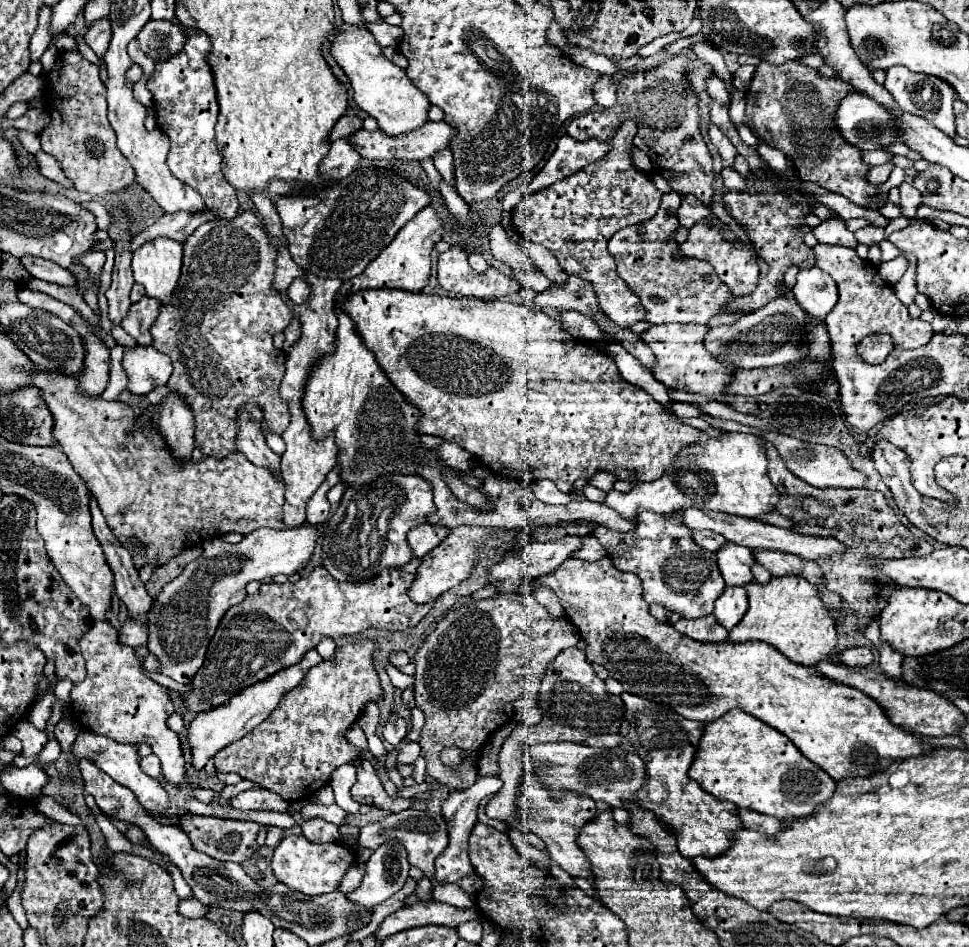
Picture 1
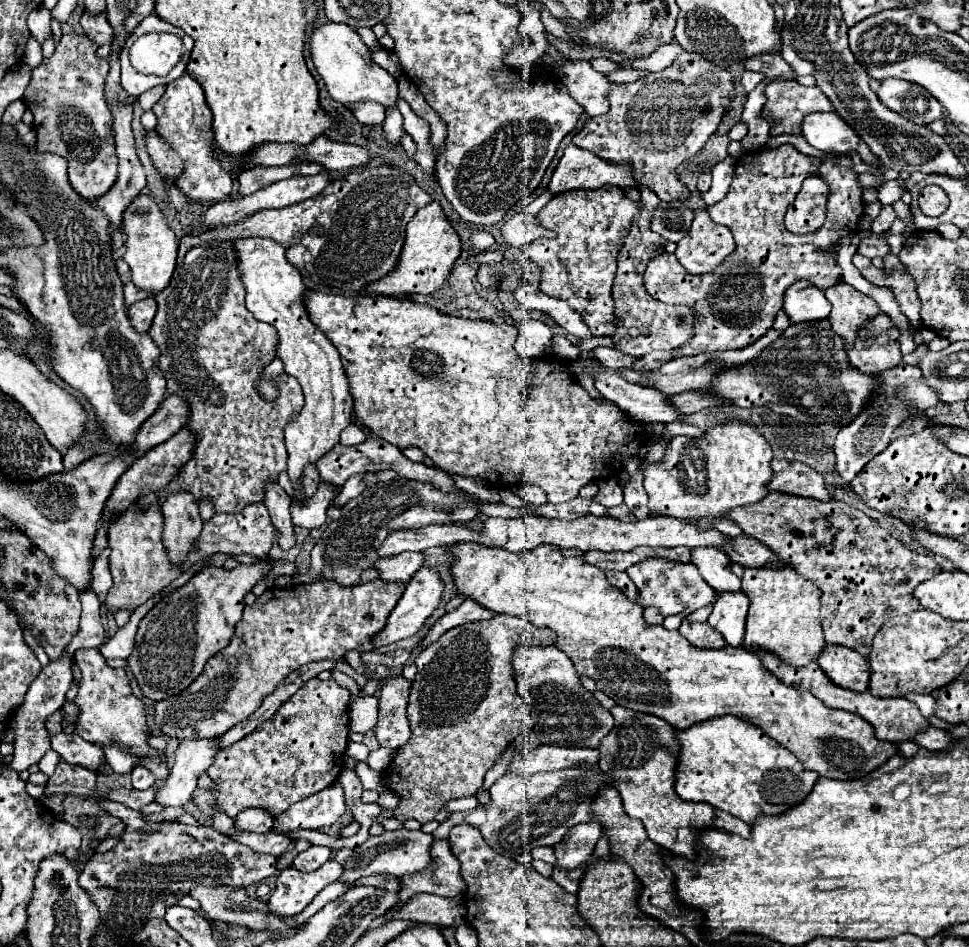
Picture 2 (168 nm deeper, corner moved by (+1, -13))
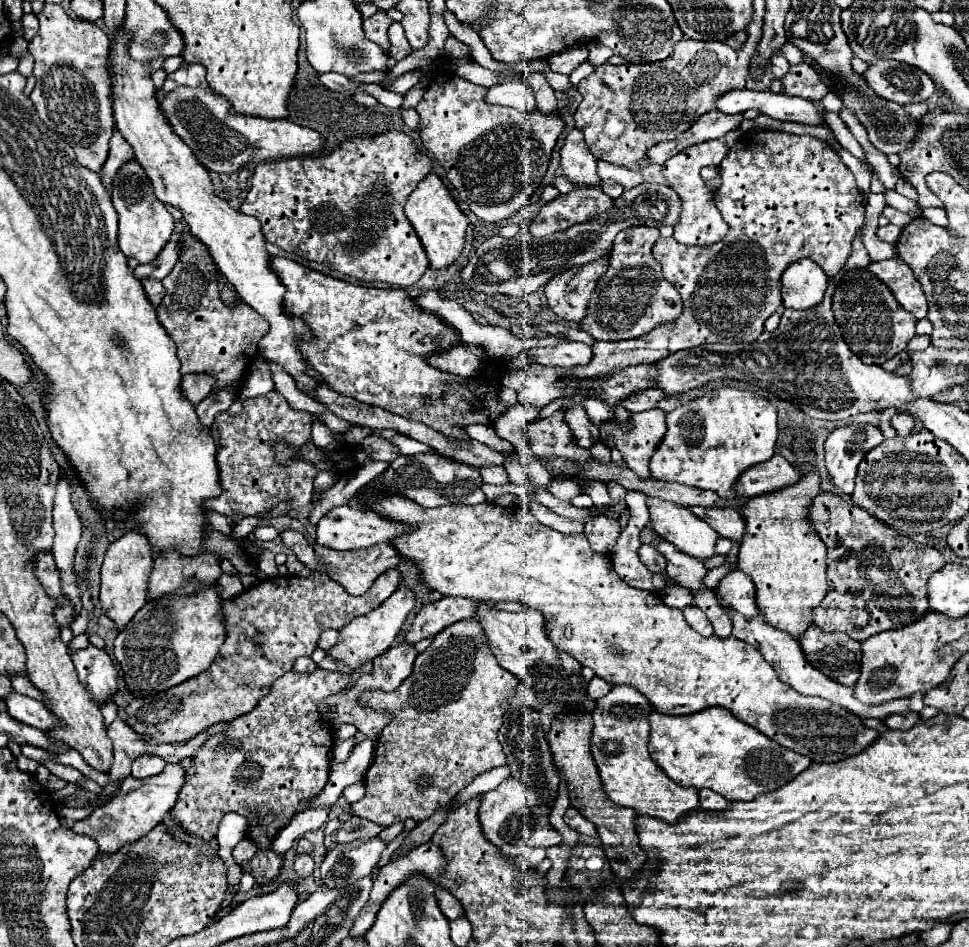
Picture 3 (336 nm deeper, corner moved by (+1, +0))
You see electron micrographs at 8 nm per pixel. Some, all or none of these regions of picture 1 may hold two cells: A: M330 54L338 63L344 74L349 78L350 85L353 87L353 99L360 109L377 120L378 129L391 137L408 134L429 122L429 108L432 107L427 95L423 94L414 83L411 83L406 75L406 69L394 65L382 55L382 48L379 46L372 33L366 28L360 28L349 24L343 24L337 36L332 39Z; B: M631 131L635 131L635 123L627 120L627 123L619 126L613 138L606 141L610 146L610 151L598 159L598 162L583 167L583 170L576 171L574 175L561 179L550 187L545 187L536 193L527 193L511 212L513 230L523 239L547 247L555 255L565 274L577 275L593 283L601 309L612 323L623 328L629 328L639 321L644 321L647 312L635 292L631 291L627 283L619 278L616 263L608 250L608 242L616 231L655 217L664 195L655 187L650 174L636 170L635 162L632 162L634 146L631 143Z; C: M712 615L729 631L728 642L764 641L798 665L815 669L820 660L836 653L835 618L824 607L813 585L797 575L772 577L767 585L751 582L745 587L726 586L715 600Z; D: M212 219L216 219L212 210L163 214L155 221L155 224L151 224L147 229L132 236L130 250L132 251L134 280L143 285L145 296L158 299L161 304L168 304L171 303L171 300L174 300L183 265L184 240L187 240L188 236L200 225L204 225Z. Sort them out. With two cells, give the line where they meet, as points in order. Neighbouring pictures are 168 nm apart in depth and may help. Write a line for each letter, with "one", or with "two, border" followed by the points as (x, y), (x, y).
A: one
B: one
C: two, border (744, 587), (747, 595), (747, 607), (740, 620), (730, 631)
D: two, border (182, 244), (174, 239), (159, 237), (145, 241), (132, 252)

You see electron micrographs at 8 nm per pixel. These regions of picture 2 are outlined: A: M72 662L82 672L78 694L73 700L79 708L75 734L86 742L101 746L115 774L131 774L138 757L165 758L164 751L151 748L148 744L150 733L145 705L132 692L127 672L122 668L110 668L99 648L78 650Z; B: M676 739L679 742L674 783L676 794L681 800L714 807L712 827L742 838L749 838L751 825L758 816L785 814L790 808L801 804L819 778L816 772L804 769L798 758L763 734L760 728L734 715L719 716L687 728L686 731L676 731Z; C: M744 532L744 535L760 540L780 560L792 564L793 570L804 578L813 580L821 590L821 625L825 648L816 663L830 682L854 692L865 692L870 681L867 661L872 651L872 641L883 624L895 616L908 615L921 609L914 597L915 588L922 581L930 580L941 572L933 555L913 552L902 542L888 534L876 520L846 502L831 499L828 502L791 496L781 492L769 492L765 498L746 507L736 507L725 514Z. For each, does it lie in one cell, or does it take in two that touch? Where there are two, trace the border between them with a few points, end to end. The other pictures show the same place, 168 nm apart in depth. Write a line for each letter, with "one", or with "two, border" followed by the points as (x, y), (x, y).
A: two, border (101, 746), (110, 740), (114, 740), (121, 747), (139, 756)
B: two, border (715, 809), (722, 809), (750, 825)
C: two, border (827, 643), (846, 645), (866, 657)

